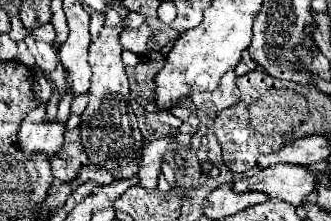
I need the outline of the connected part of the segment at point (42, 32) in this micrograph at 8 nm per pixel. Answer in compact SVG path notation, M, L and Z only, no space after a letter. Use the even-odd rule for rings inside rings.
M51 23L41 25L41 27L35 29L33 37L35 37L35 39L41 39L41 41L45 41L45 43L53 43L53 39L55 39L55 29L53 29Z

